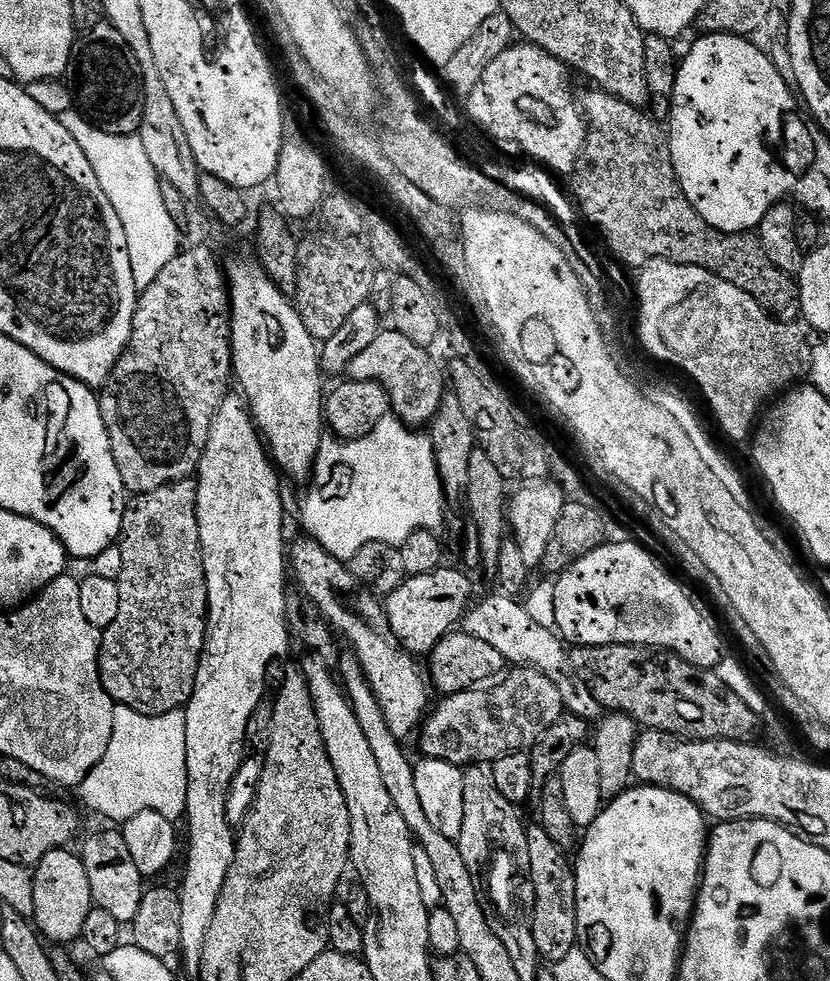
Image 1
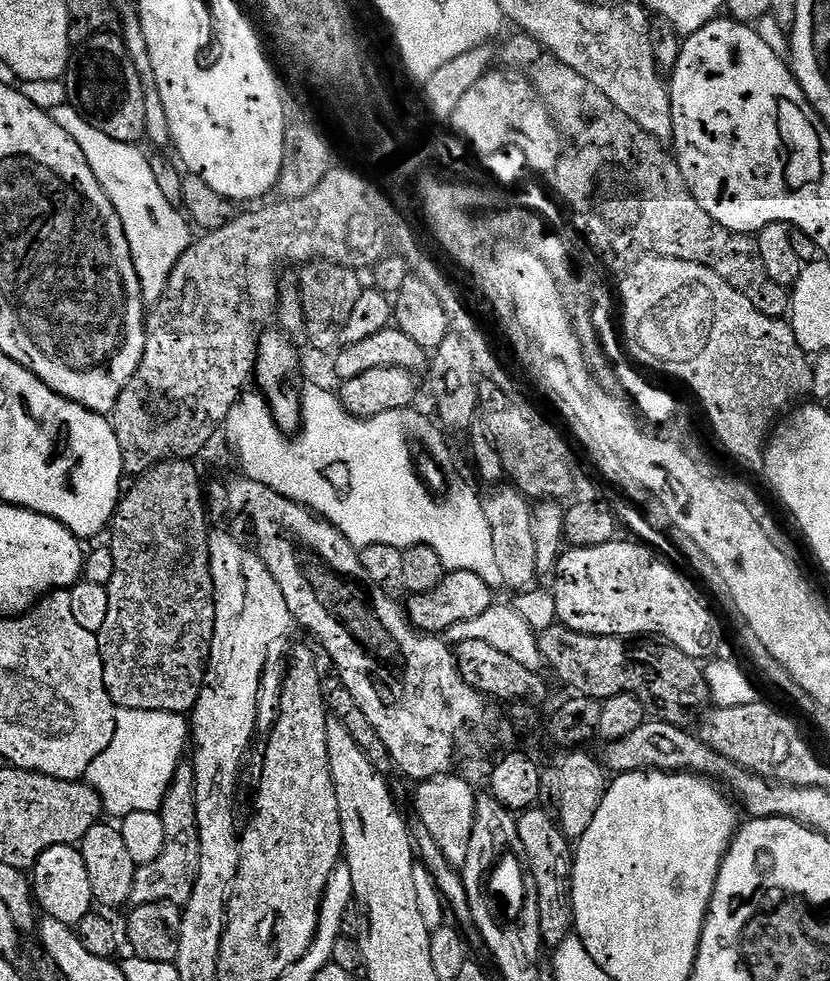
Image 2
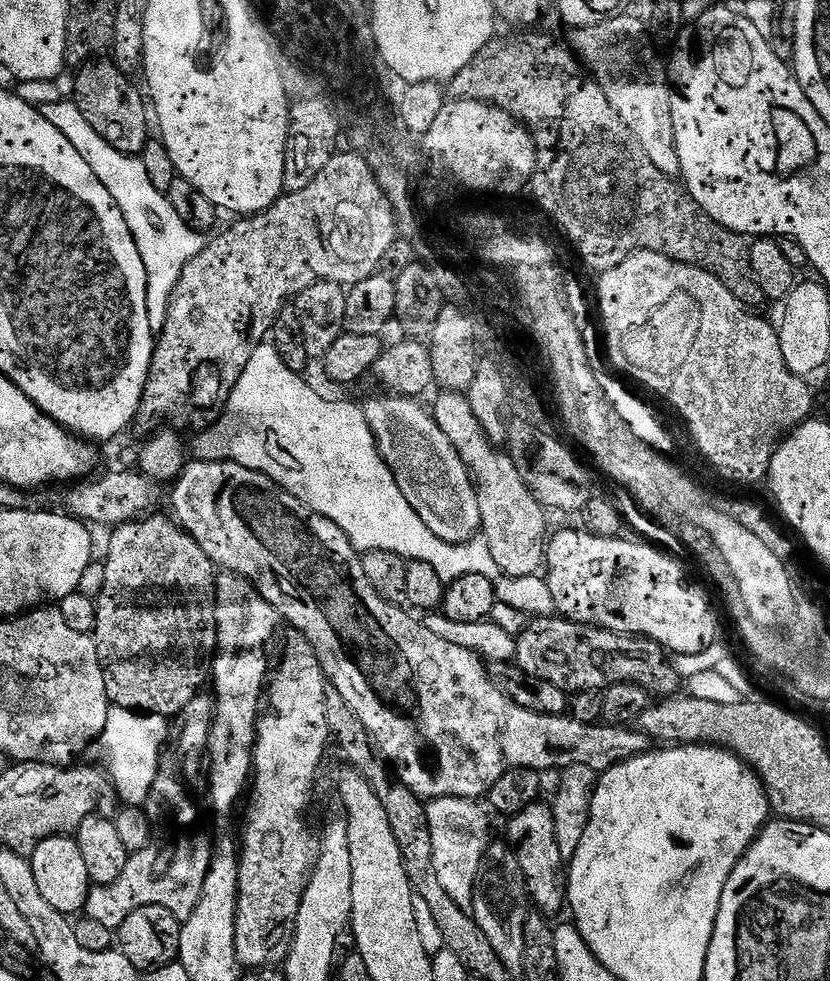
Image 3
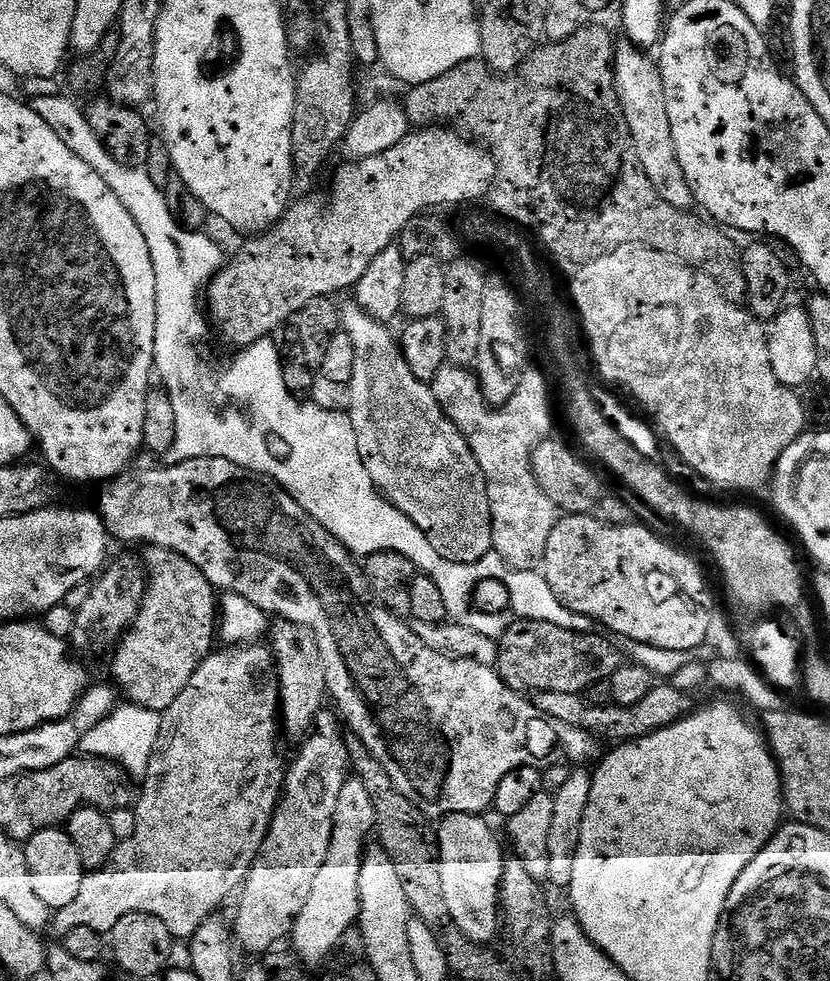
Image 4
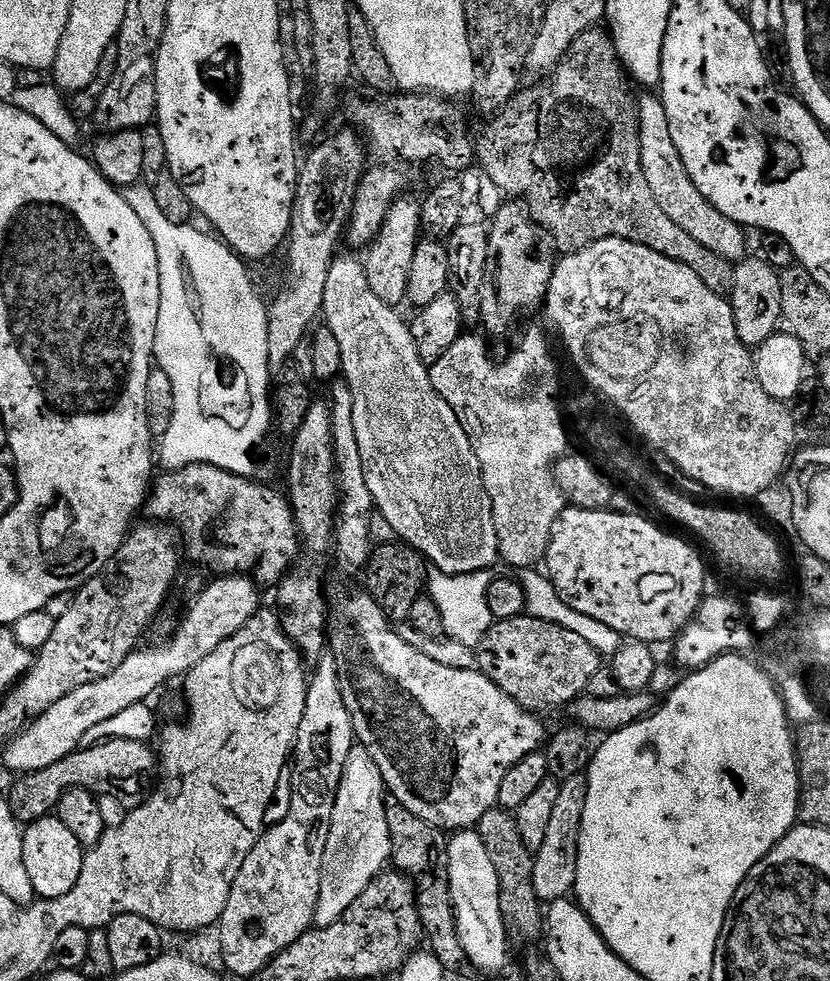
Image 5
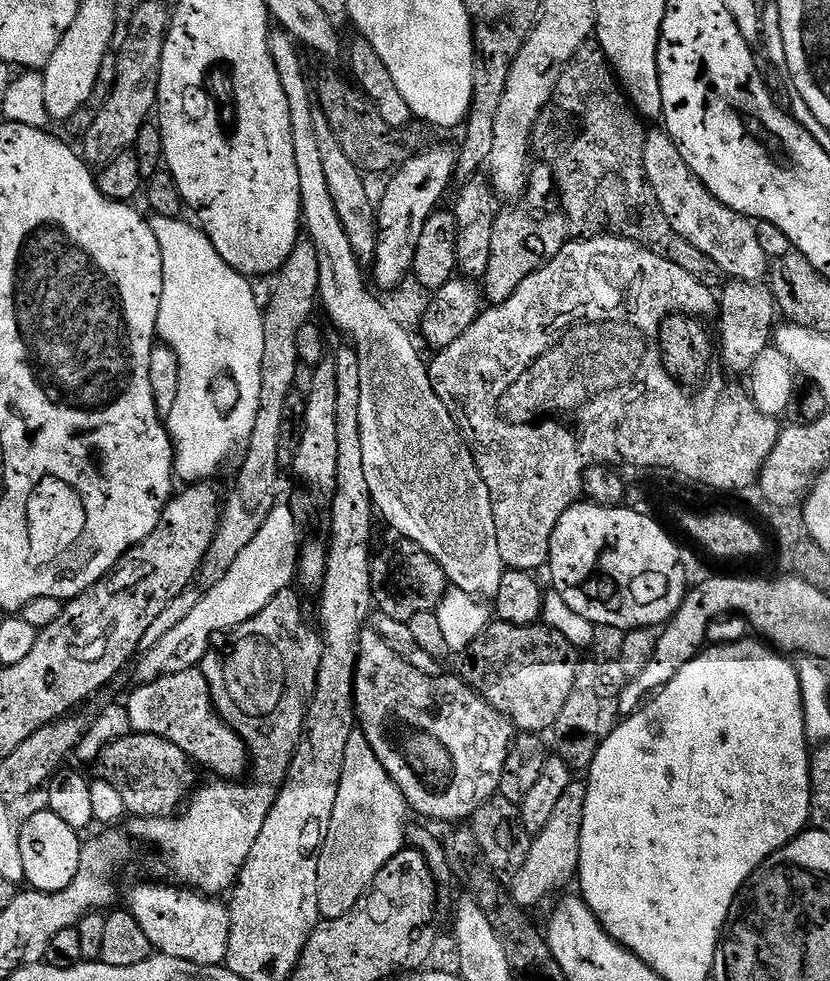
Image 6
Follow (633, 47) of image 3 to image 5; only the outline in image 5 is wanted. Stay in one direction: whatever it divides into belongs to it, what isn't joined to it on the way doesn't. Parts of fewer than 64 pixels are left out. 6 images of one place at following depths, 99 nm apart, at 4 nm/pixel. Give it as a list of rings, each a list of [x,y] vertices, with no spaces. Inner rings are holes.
[[[644,94],[638,100],[640,117],[640,157],[642,158],[642,174],[646,174],[646,182],[654,193],[658,206],[670,217],[674,226],[686,230],[694,242],[702,242],[706,250],[714,250],[722,258],[739,262],[745,259],[748,252],[748,237],[745,229],[738,222],[726,218],[694,186],[682,158],[678,154],[678,146],[674,146],[674,138],[670,138],[670,122],[666,122],[666,106],[659,95]]]

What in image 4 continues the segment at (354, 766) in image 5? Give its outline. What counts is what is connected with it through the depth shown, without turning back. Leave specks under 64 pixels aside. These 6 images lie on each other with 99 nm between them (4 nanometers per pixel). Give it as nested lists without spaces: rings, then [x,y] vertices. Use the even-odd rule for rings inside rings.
[[[355,778],[345,780],[342,794],[338,794],[338,810],[334,810],[334,830],[326,862],[322,862],[322,870],[318,870],[314,878],[310,898],[306,898],[306,906],[302,906],[302,914],[298,914],[292,927],[291,947],[305,965],[323,965],[341,947],[339,944],[344,931],[359,921],[358,874],[362,870],[366,845],[369,843],[368,835],[375,832],[374,802],[370,802],[366,786]]]

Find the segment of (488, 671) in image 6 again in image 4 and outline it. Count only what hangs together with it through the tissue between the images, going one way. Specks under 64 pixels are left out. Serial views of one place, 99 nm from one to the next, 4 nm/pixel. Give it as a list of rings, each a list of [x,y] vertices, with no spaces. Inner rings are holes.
[[[513,619],[498,641],[498,658],[495,669],[500,677],[514,691],[521,694],[535,694],[546,690],[558,690],[558,694],[583,693],[594,682],[611,680],[617,668],[622,663],[621,653],[615,643],[607,640],[609,637],[596,636],[595,631],[575,632],[562,626],[554,626],[554,622],[534,622],[533,620]]]

